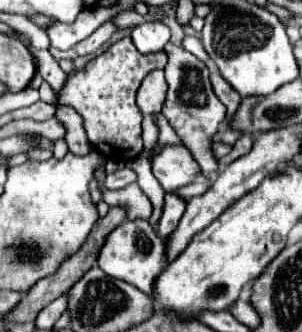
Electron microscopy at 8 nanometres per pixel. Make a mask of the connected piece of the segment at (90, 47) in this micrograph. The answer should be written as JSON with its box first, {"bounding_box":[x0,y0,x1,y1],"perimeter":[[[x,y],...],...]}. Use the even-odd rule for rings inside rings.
{"bounding_box":[50,22,116,60],"perimeter":[[[104,22],[94,34],[90,34],[86,40],[78,42],[74,48],[62,52],[62,50],[56,50],[56,48],[50,48],[50,54],[56,58],[56,60],[62,60],[62,58],[80,58],[80,56],[86,56],[86,54],[94,54],[114,32],[116,32],[116,24],[114,22]]]}

